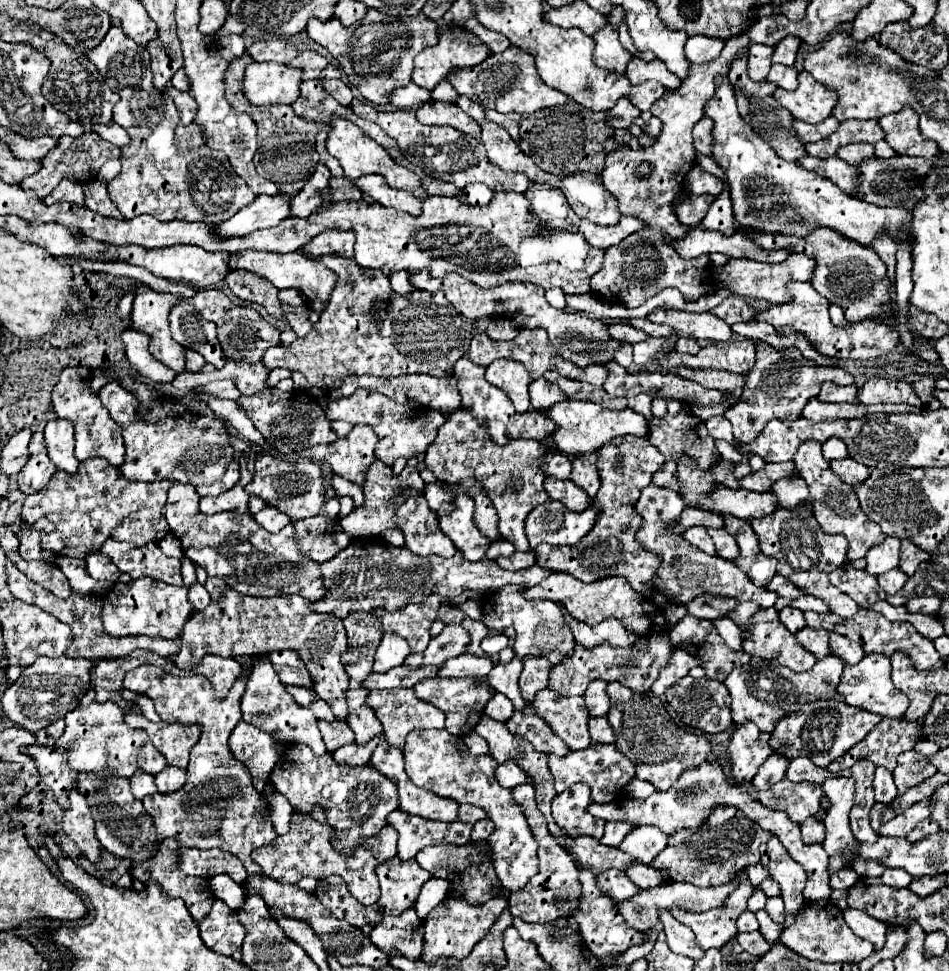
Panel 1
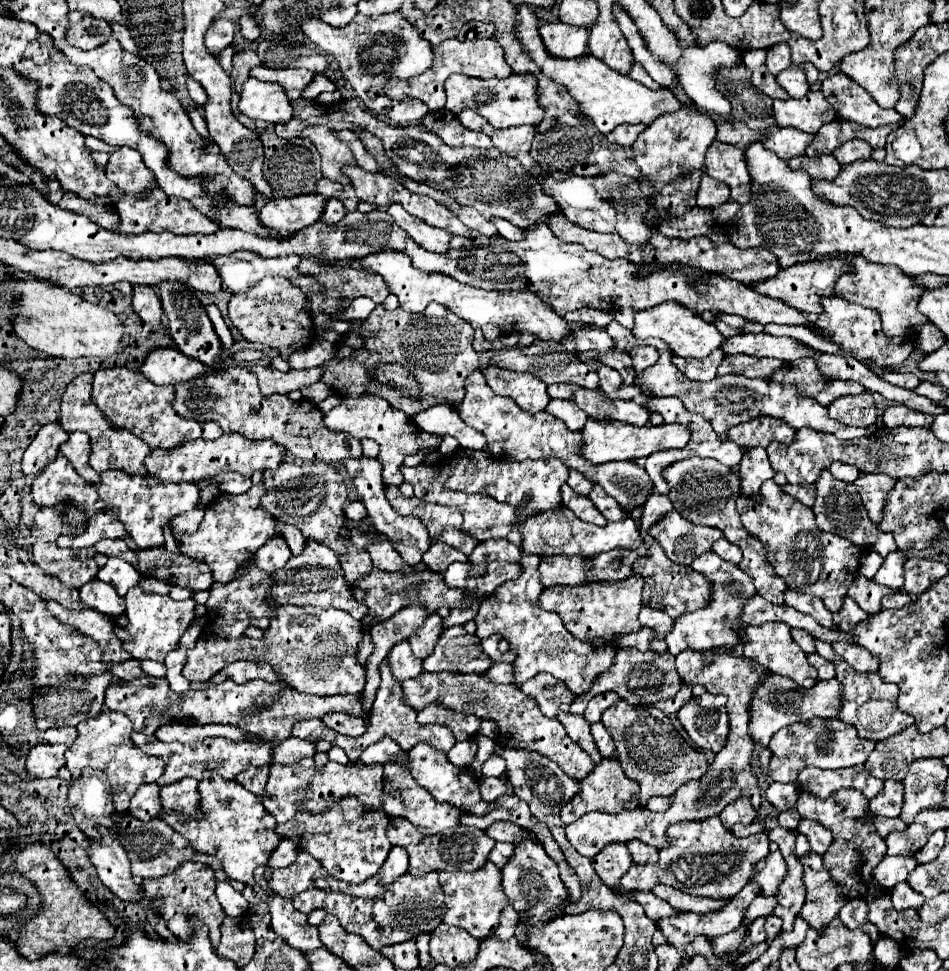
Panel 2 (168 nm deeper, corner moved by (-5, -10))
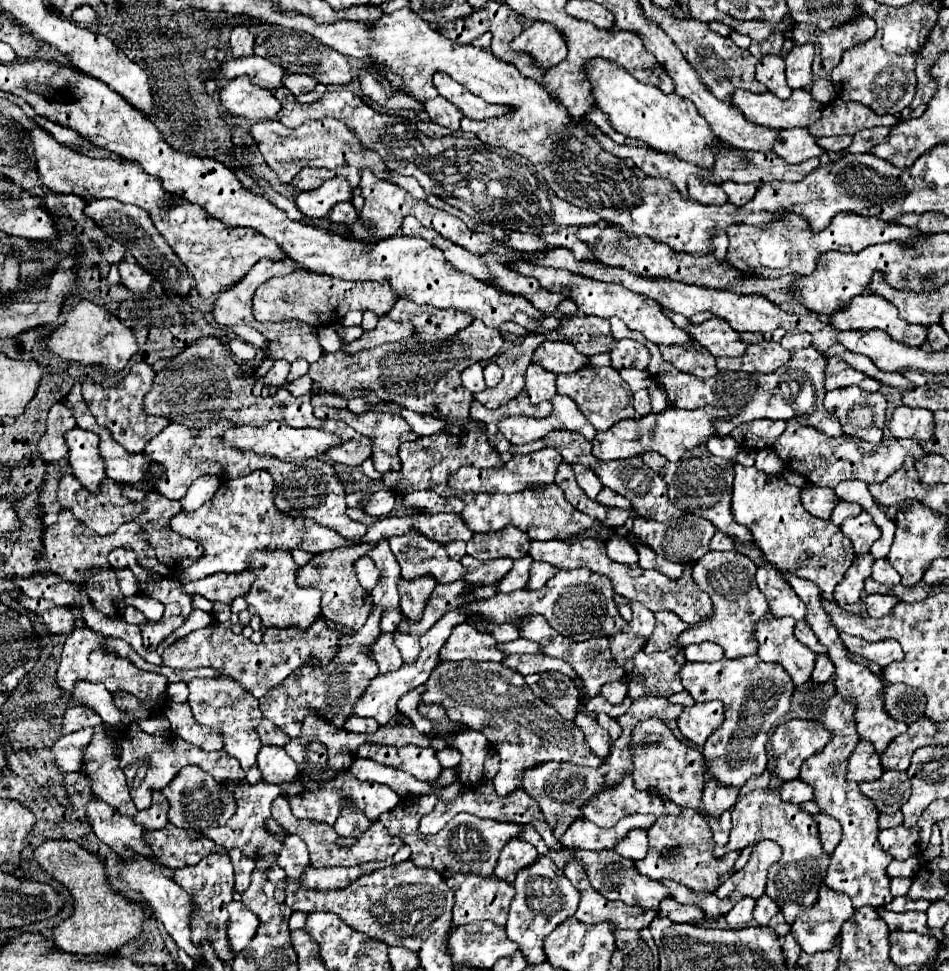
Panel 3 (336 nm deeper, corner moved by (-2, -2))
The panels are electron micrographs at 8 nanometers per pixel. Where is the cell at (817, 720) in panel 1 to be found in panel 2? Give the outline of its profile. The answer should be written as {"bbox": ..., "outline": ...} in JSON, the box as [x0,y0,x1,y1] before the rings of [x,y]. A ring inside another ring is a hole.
{"bbox":[767,718,875,782],"outline":[[[813,718],[775,732],[767,748],[771,750],[769,770],[767,770],[769,778],[773,782],[795,782],[799,772],[807,766],[835,770],[835,768],[849,768],[863,764],[867,756],[873,752],[875,742],[859,738],[855,728],[851,728],[851,724],[841,722],[839,718]]]}

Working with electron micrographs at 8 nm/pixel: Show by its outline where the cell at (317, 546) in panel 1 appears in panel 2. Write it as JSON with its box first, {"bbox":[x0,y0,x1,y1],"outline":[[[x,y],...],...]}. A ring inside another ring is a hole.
{"bbox":[339,548,373,584],"outline":[[[351,548],[349,554],[343,554],[339,558],[341,558],[341,568],[345,572],[345,580],[349,584],[373,572],[373,562],[369,558],[369,552],[355,552],[355,548]]]}

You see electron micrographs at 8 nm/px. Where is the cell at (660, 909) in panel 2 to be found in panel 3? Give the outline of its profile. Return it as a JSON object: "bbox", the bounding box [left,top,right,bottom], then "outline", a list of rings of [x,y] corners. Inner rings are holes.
{"bbox":[658,898,704,922],"outline":[[[664,898],[660,908],[658,908],[658,914],[662,916],[668,916],[672,922],[692,922],[692,920],[700,920],[704,916],[704,912],[696,906],[686,906],[686,904],[680,904],[676,902],[674,898]]]}

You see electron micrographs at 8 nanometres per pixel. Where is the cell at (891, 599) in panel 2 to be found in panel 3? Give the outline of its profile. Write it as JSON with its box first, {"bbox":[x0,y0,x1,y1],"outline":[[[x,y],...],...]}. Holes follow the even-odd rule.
{"bbox":[864,594,900,618],"outline":[[[868,594],[864,600],[868,616],[872,616],[872,618],[886,616],[898,602],[900,602],[900,598],[894,594]]]}

